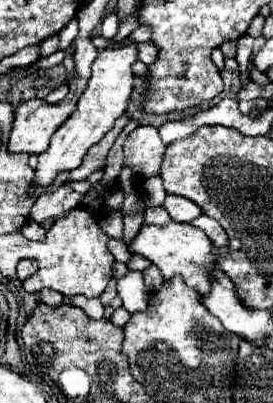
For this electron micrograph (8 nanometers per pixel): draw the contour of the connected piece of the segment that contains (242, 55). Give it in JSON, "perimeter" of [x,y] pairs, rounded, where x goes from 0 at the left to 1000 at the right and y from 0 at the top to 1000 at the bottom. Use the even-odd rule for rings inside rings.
{"perimeter":[[[886,89],[872,99],[872,139],[864,139],[864,154],[879,164],[879,194],[916,194],[916,144],[923,144],[923,104],[930,94],[923,89]]]}

